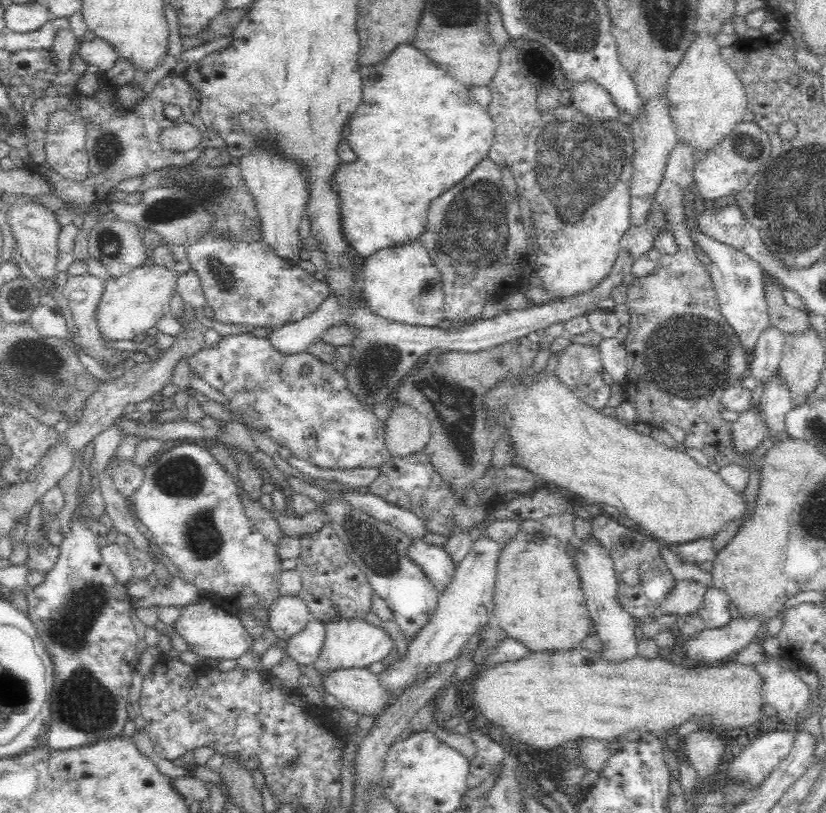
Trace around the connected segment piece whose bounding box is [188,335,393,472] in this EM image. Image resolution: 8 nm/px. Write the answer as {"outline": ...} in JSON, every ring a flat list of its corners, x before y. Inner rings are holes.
{"outline":[[225,335,211,349,198,352,188,361,188,368,226,398,223,405,232,418,252,432,268,436,278,446,288,448,296,459,314,465,318,470,346,472,364,467,381,467,393,457,385,443,383,423,346,391,337,363,322,362,306,352,286,354,269,339],[304,366,310,366,310,373,305,377,302,376]]}

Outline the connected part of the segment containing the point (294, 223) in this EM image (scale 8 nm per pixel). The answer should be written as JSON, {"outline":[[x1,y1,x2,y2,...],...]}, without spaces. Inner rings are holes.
{"outline":[[269,154,242,157,240,162,245,186,252,195,260,220,260,244,268,246,276,257,292,268,306,266,300,257,301,238,298,237,298,225,304,216,305,188,296,165,269,157]]}

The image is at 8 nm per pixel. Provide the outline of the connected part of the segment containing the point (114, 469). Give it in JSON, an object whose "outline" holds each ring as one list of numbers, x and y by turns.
{"outline":[[114,454,109,459,107,469,112,477,116,491,128,500,129,508,132,509,130,496,142,484,145,467,134,463,134,457,126,458]]}

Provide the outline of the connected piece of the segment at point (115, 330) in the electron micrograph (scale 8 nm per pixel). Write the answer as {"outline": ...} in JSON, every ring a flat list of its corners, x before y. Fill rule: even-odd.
{"outline":[[144,265,129,273,104,281,103,292,96,306,96,330,110,342,134,340,138,334,152,329,162,317,169,316,169,298,173,289,182,287,176,274,158,265]]}

